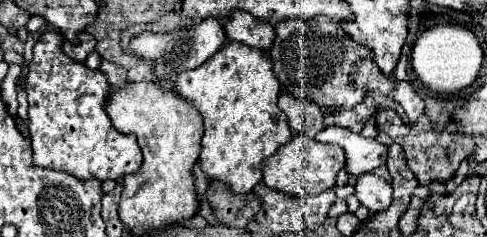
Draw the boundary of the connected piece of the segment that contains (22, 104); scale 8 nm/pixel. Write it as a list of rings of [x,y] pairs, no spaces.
[[[25,85],[17,87],[18,117],[27,120],[28,100]]]

